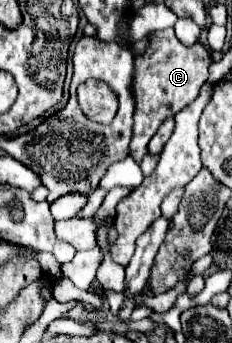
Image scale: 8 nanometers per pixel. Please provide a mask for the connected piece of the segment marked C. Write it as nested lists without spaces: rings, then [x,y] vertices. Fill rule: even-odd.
[[[164,29],[152,33],[152,41],[144,55],[136,55],[134,59],[134,97],[136,97],[136,113],[134,113],[134,137],[130,145],[130,155],[136,163],[142,161],[142,157],[148,151],[148,141],[152,139],[152,133],[160,127],[160,121],[164,117],[174,117],[184,105],[194,101],[200,93],[200,87],[208,79],[208,65],[212,63],[210,51],[196,43],[192,47],[184,47],[176,35],[174,29]]]

